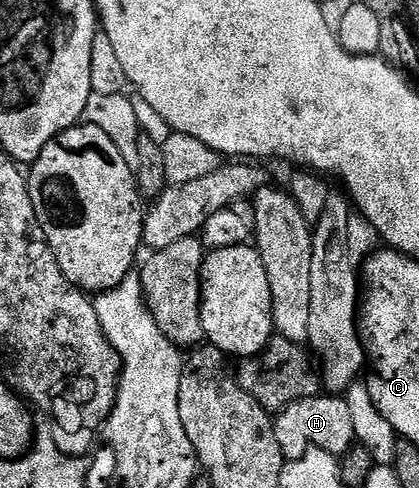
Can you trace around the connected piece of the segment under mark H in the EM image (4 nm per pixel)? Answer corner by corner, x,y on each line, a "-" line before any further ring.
323,394
292,402
292,406
277,413
274,433
287,461
299,460
310,448
319,448
335,458
341,458
356,444
352,430
352,414
348,410
348,402
341,395

